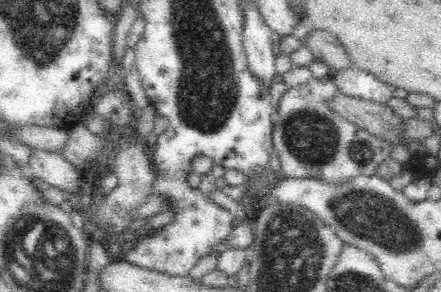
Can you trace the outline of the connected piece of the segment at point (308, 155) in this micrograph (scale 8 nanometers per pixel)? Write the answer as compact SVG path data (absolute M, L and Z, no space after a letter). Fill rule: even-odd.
M327 76L313 77L283 93L272 119L272 146L281 161L281 178L320 179L335 185L357 176L374 176L383 160L391 157L391 142L371 135L333 111L330 102L337 91L333 79Z

